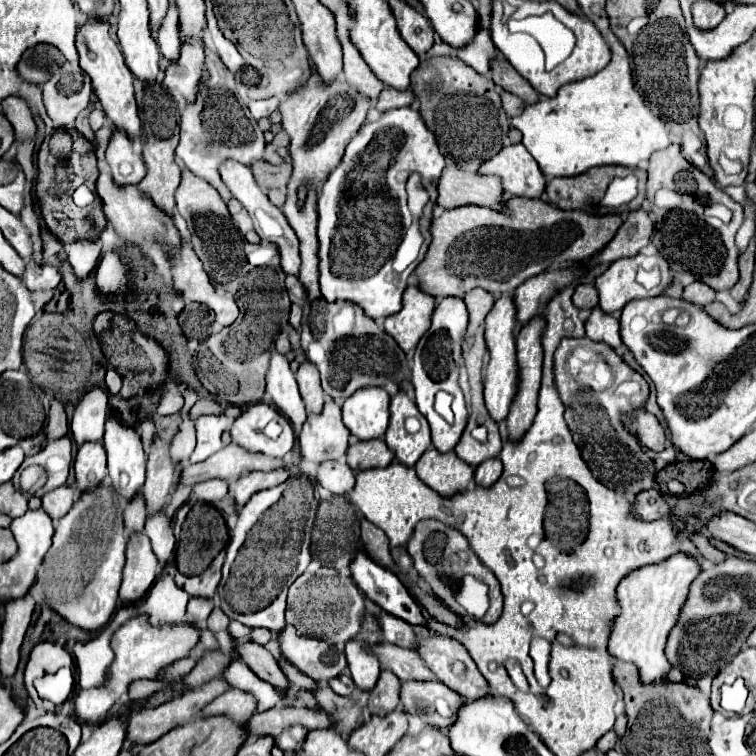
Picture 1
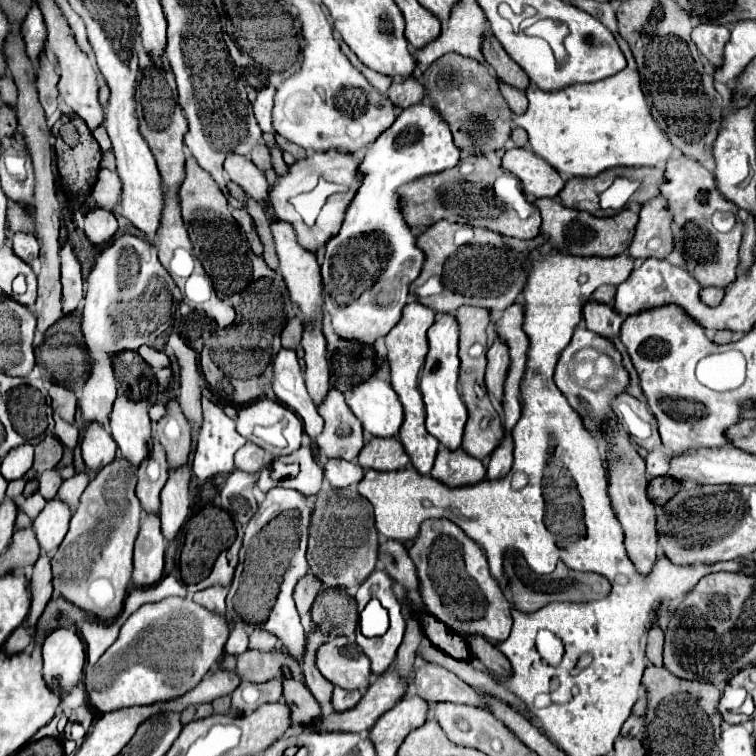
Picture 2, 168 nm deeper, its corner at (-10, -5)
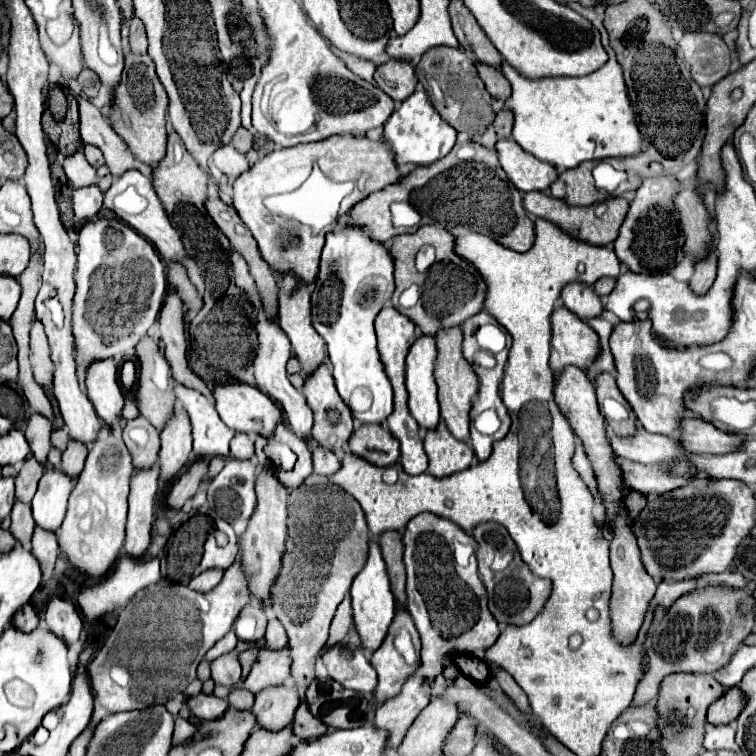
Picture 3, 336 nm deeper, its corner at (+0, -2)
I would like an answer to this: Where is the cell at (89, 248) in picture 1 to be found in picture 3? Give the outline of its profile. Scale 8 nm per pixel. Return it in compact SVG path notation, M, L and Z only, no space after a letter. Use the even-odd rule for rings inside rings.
M96 184L74 190L74 214L80 222L92 220L102 208L102 192Z

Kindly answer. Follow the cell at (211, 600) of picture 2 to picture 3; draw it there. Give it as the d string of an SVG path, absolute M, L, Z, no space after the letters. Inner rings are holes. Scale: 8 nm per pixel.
M210 568L208 572L202 572L202 574L194 576L190 580L190 588L192 590L198 590L198 592L208 592L208 590L212 590L222 580L222 574L224 574L224 570Z

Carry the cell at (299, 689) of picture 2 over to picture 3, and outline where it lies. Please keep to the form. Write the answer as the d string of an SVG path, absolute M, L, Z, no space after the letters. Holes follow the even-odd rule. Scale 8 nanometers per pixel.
M302 702L300 708L296 710L296 718L294 718L292 728L294 728L294 734L302 740L316 740L316 738L324 736L324 732L328 732L328 726L324 726L318 718L314 718L308 712L306 702Z

